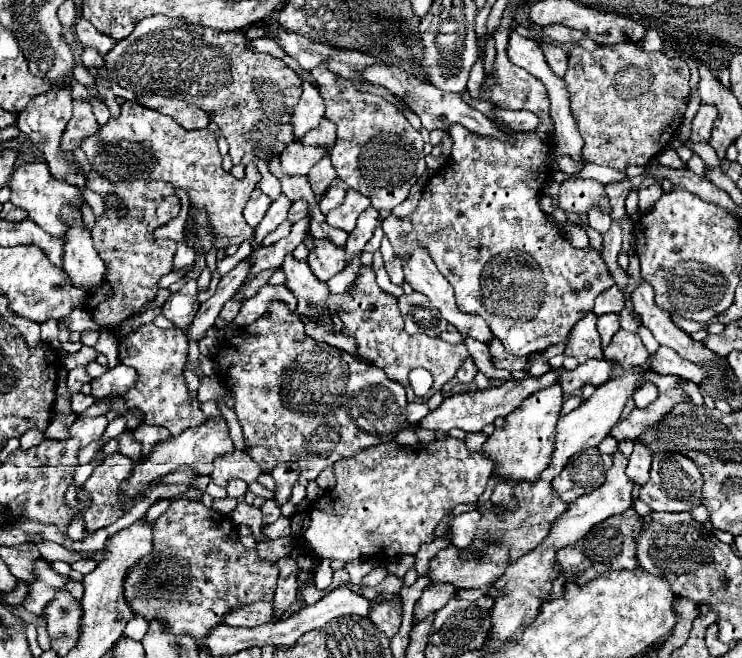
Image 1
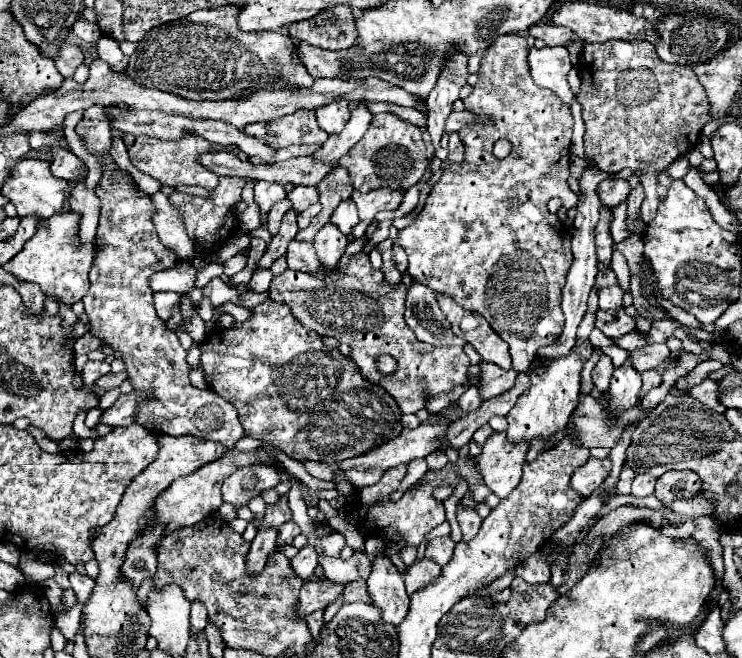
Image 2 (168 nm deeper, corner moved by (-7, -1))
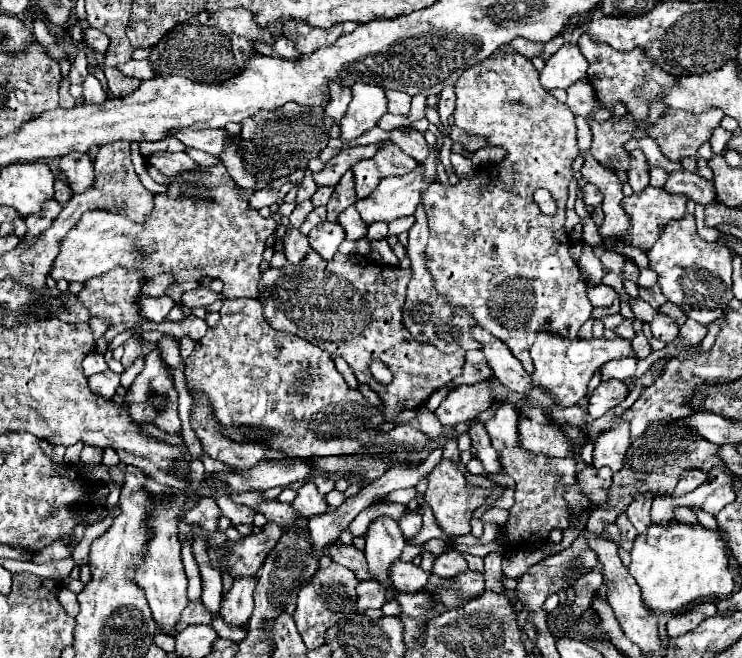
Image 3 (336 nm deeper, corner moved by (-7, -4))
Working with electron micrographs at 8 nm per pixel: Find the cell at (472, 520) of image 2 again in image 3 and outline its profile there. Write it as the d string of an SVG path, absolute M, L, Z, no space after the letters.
M442 458L442 462L434 468L434 472L430 472L428 476L428 490L424 494L424 500L430 504L438 524L454 536L462 536L470 532L470 518L472 512L486 500L486 490L484 488L474 488L470 484L466 484L464 474L460 472L458 464L452 462L450 458Z

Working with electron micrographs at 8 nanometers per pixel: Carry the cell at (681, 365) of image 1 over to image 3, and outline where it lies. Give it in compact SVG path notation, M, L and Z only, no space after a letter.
M628 356L626 360L612 360L610 364L604 364L602 366L602 380L608 380L608 378L624 380L624 378L634 376L636 362L638 362L636 356Z

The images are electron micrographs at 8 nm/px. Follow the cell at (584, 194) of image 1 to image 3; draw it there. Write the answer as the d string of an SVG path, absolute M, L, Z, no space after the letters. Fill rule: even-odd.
M498 52L498 54L488 56L486 60L482 60L482 64L474 64L474 68L468 68L458 78L458 82L454 84L454 88L456 88L456 110L454 110L456 126L462 128L468 136L482 136L482 138L486 138L488 140L488 146L504 148L506 150L506 156L498 164L488 167L488 171L485 173L482 173L481 169L480 171L477 170L475 174L470 174L470 176L462 176L458 184L442 184L442 182L432 182L430 184L430 188L424 194L424 208L426 208L426 216L428 216L428 226L430 226L430 240L428 240L426 254L424 254L426 256L426 268L432 274L434 286L440 292L440 296L448 304L454 304L456 308L462 308L462 310L470 312L470 316L474 316L474 320L484 330L488 330L490 334L494 334L496 338L500 338L512 350L512 354L522 362L524 370L528 374L532 374L534 372L534 366L532 366L532 360L530 360L528 350L534 344L538 332L550 332L550 334L560 334L560 336L566 334L566 338L576 338L580 326L592 316L592 310L594 310L592 304L590 304L590 300L588 300L588 296L586 296L586 284L580 280L578 266L576 266L576 262L570 256L570 240L568 240L568 234L564 230L564 204L566 204L566 198L568 198L568 182L574 178L572 162L578 156L574 114L570 112L570 108L566 108L566 104L558 102L554 96L550 96L540 86L540 82L538 82L538 70L534 68L534 64L526 56L514 54L514 52ZM536 188L546 188L554 196L554 200L558 204L558 212L554 216L542 214L540 208L536 206L536 202L532 198L532 192Z

